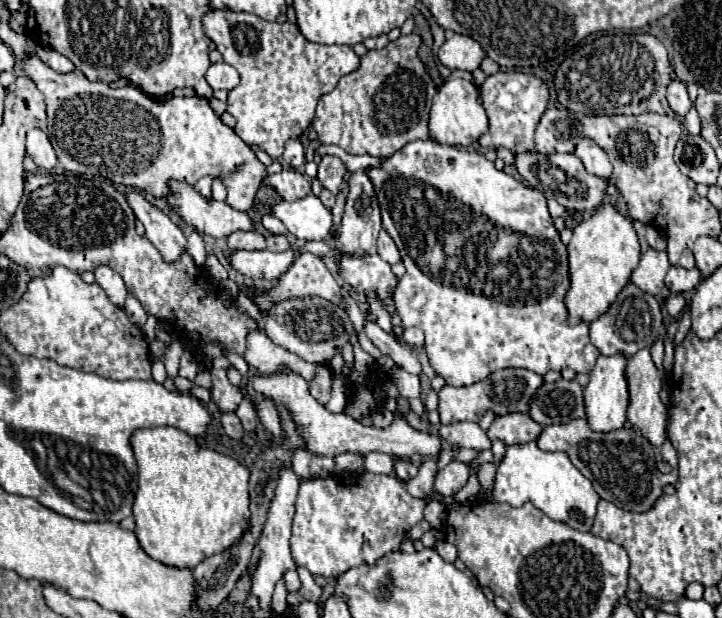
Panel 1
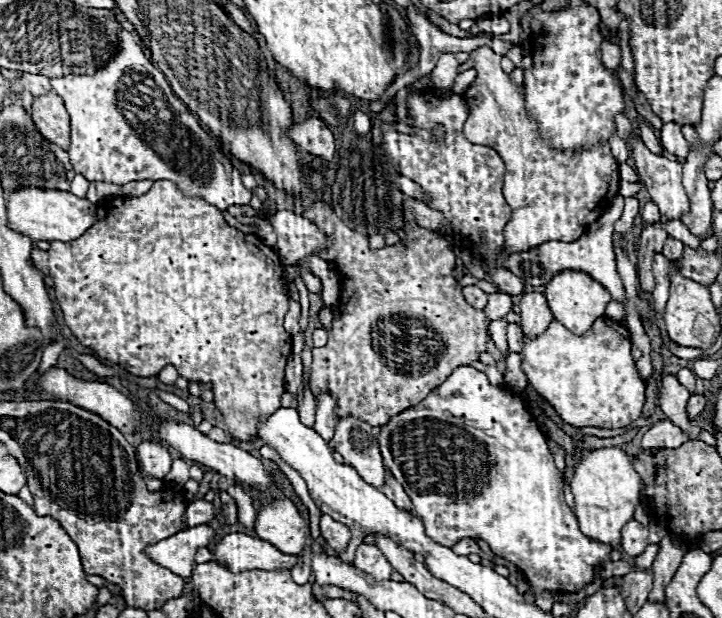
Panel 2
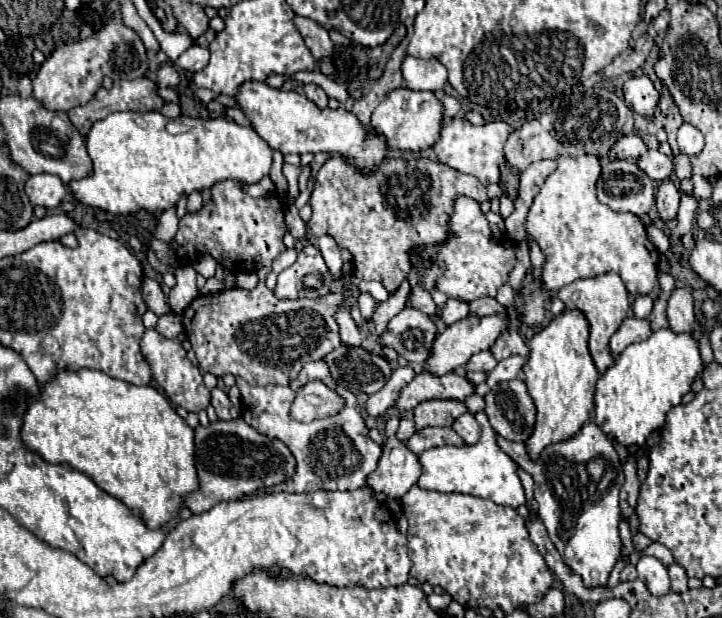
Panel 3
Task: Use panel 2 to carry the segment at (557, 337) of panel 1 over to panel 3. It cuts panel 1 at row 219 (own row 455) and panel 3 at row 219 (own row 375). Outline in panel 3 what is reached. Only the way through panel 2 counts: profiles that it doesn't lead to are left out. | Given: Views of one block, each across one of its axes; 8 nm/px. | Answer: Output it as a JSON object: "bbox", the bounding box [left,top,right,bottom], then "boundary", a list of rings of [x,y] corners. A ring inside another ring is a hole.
{"bbox":[432,196,516,302],"boundary":[[[464,196],[458,198],[450,218],[450,238],[436,244],[432,252],[436,254],[436,264],[444,266],[444,274],[436,288],[448,298],[460,298],[464,302],[472,302],[482,296],[496,296],[496,290],[508,280],[508,272],[516,262],[512,242],[496,242],[484,214],[480,212],[480,204]]]}

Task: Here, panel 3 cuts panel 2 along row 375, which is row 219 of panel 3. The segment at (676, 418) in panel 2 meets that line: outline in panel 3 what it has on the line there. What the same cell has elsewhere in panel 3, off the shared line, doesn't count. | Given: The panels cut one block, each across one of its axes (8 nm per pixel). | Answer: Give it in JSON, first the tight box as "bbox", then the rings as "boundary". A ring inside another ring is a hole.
{"bbox":[656,178,680,222],"boundary":[[[666,178],[664,182],[660,182],[660,186],[656,190],[656,208],[658,208],[660,218],[664,222],[676,218],[678,204],[680,204],[680,192],[674,186],[674,182],[670,178]]]}

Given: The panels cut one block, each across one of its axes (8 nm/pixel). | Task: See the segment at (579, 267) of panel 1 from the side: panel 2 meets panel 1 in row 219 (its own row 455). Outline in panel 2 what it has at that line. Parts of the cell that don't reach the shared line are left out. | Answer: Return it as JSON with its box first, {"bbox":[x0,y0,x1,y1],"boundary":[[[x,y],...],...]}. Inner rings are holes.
{"bbox":[570,446,642,548],"boundary":[[[622,446],[614,448],[600,448],[584,452],[572,482],[570,482],[574,502],[576,502],[576,518],[580,530],[586,538],[610,544],[612,548],[620,548],[622,528],[626,522],[632,520],[636,506],[640,504],[640,490],[642,478],[632,466],[630,456],[624,452]]]}

